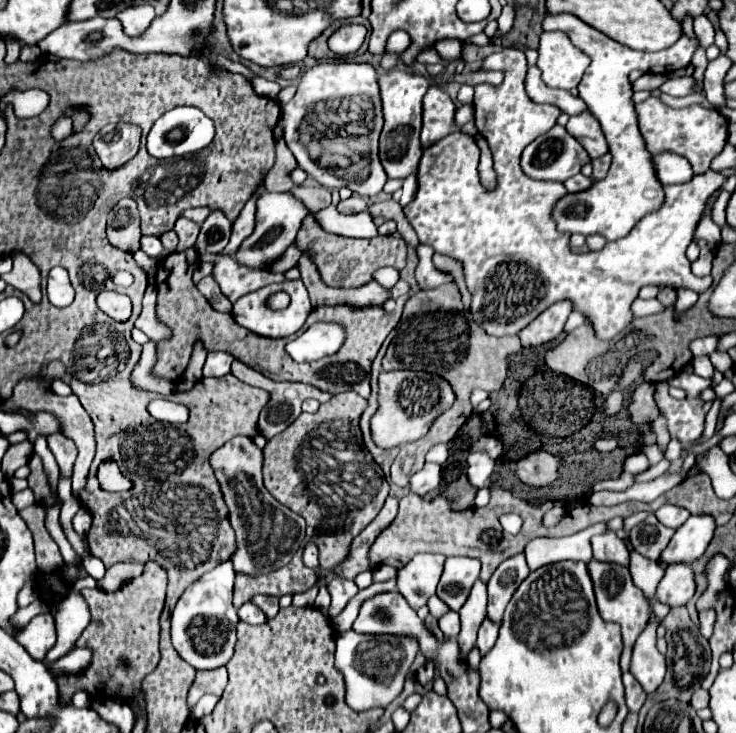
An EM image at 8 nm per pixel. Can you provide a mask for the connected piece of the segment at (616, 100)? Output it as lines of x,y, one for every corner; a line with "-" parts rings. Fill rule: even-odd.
571,13
547,15
543,21
543,29
565,33
577,49
589,55
591,65
587,67
577,89
579,89
579,97
599,119
613,155
611,169
603,181
595,181
591,189
583,193
571,193
557,203
553,211
557,229
569,233
583,233
583,235
599,233
607,241
627,237
627,231
631,231
639,223
639,219
643,219
647,213
655,213
657,209
661,209
665,201
663,185
655,173
653,155
647,151
641,133
637,131
637,117
633,109
633,89
631,89
629,73
633,69
641,69
645,73
671,75
677,69
683,69
691,63
697,41
683,35
671,49
659,53
633,51
613,41
611,37
599,33
595,27
587,25
585,21
579,21
579,17
571,17

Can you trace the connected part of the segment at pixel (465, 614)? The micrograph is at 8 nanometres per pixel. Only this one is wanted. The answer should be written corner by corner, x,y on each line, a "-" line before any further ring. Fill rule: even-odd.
481,579
475,581
471,595
467,603
461,607
459,615
461,615
461,633
457,641
459,641
459,651
463,653
463,661
467,661
469,651
475,647
479,625
487,617
487,585

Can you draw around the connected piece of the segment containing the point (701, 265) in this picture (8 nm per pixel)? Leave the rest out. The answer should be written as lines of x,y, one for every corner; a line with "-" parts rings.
701,249
701,255
699,259
691,265
691,271
697,275
697,277
705,277
711,273
711,261
713,261
713,251
711,249

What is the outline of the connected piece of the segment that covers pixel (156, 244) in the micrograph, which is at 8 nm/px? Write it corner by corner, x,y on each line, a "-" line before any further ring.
143,237
141,239
141,249
149,256
158,257
159,261
162,261
170,254
170,252
164,250
159,237

